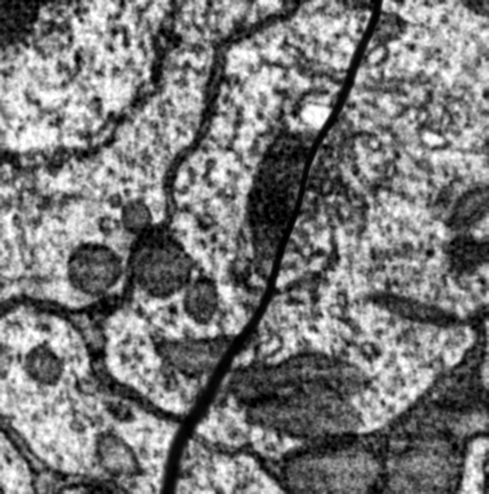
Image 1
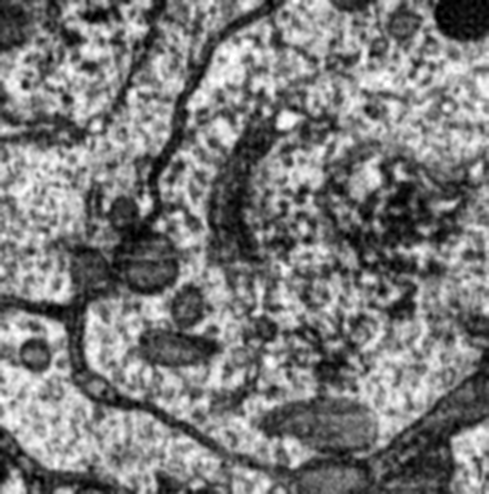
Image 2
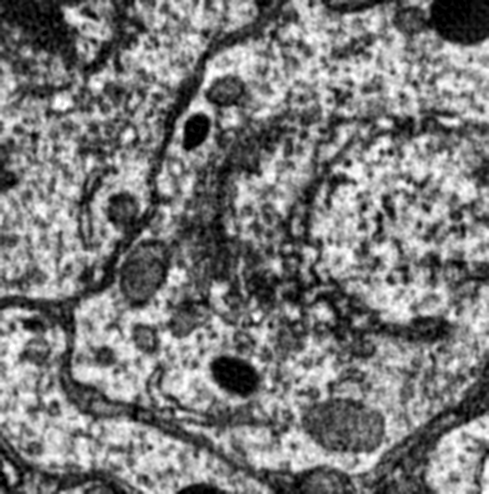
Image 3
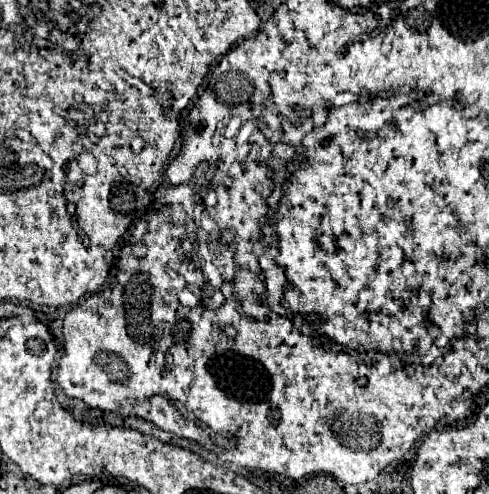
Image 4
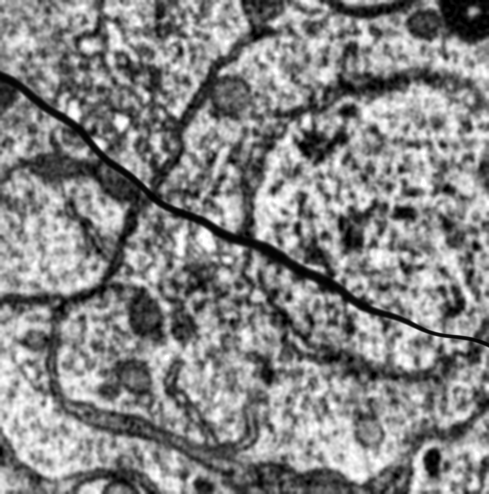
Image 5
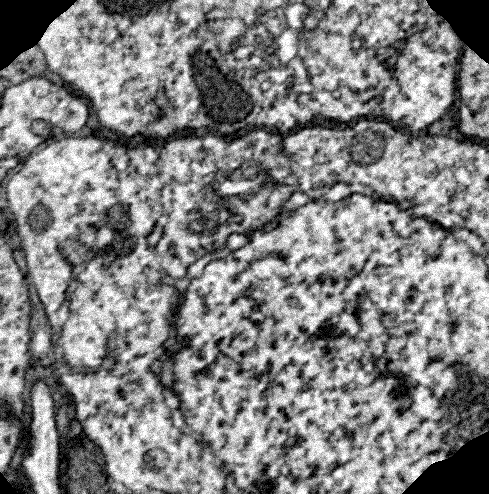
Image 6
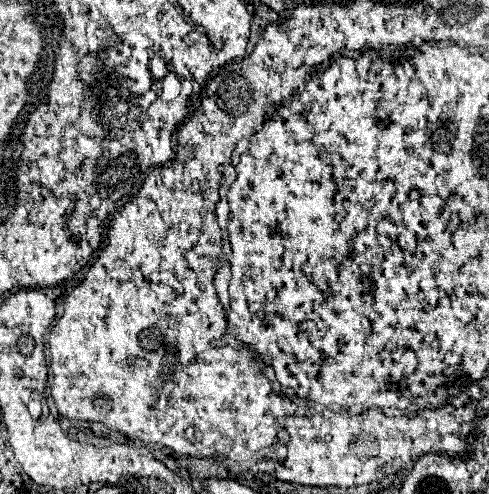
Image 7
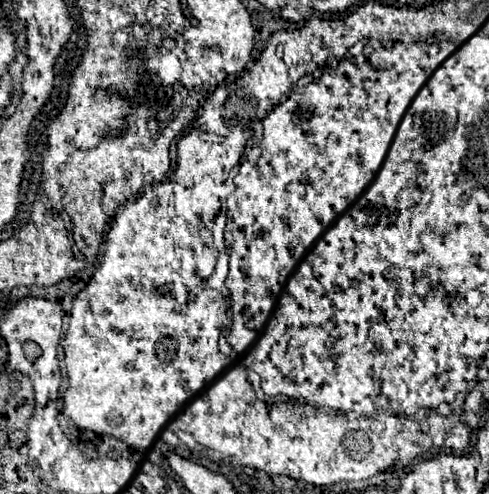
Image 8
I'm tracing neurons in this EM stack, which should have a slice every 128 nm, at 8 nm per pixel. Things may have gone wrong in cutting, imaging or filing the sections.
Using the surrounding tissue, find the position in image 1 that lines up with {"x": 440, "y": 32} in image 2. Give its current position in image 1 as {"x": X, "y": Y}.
{"x": 435, "y": 30}

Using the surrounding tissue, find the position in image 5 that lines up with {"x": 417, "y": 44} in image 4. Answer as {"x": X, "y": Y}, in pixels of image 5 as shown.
{"x": 414, "y": 49}

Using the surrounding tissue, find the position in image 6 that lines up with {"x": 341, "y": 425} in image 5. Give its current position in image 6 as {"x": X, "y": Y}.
{"x": 147, "y": 429}

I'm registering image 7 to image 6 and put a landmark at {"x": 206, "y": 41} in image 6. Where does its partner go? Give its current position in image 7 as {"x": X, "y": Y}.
{"x": 54, "y": 159}

